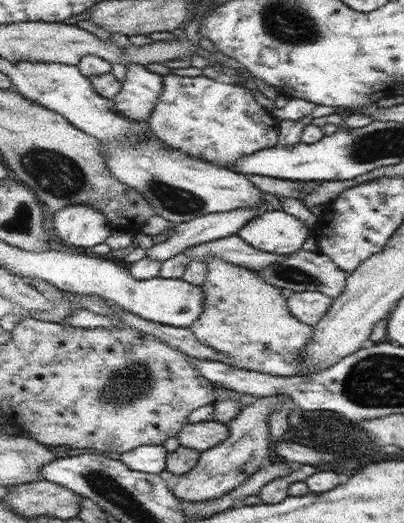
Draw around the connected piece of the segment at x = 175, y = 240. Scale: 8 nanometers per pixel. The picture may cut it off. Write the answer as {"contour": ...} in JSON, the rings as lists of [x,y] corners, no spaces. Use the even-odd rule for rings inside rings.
{"contour":[[[265,203],[261,209],[233,209],[231,213],[207,213],[187,223],[177,223],[173,233],[165,241],[147,249],[145,257],[163,263],[165,259],[175,257],[193,245],[237,235],[239,229],[243,229],[255,215],[267,209],[271,207]]]}

